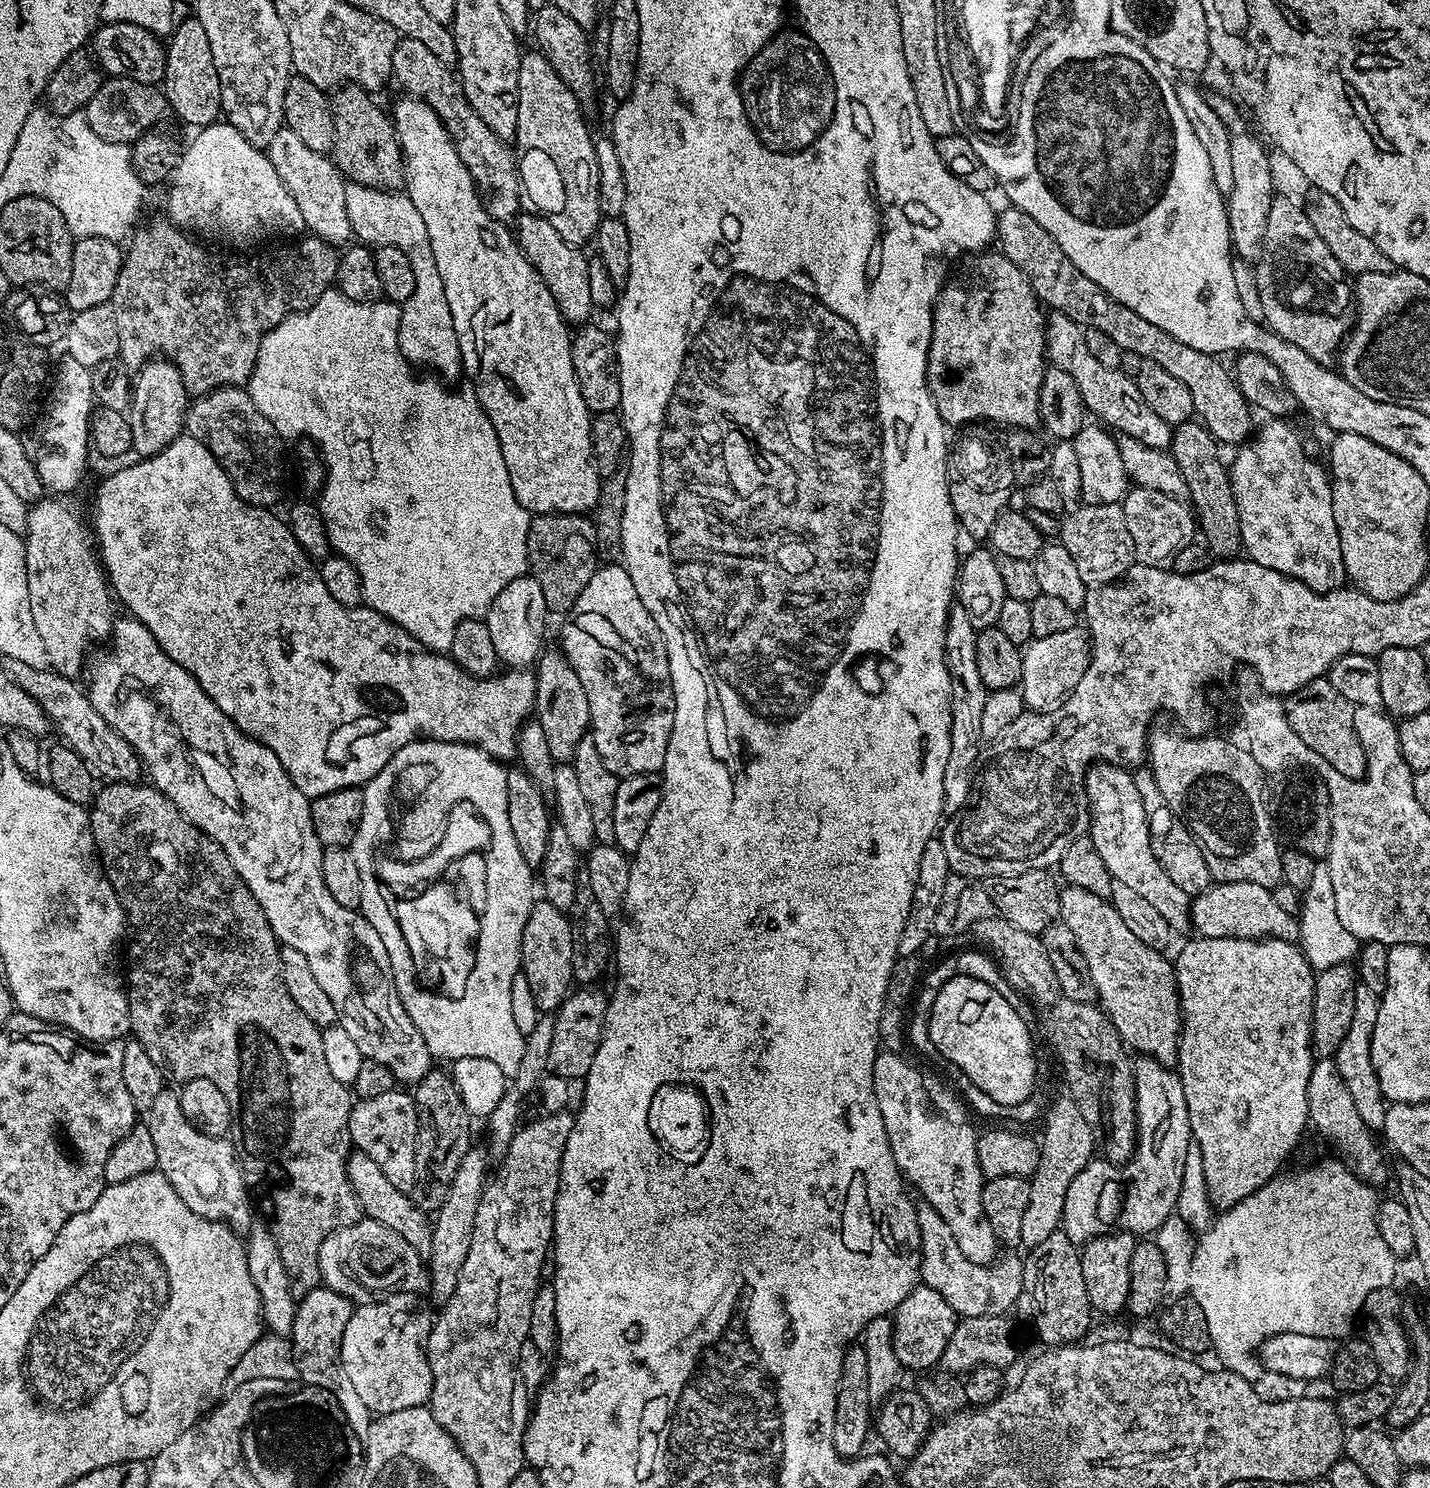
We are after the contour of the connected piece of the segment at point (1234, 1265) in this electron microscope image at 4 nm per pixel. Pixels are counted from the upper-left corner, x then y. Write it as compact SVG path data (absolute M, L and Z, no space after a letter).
M1339 1159L1324 1160L1313 1168L1304 1168L1293 1176L1277 1175L1266 1186L1262 1186L1252 1196L1233 1206L1233 1208L1221 1211L1215 1217L1212 1226L1199 1229L1196 1242L1196 1253L1190 1270L1190 1282L1188 1292L1190 1299L1202 1306L1202 1314L1206 1314L1206 1326L1210 1326L1210 1338L1212 1339L1211 1351L1221 1360L1227 1371L1238 1374L1247 1380L1257 1380L1261 1374L1260 1361L1254 1355L1260 1344L1274 1334L1314 1334L1315 1336L1331 1336L1344 1338L1349 1335L1352 1323L1357 1323L1358 1317L1363 1313L1364 1304L1378 1290L1389 1287L1396 1276L1398 1259L1386 1246L1386 1240L1379 1232L1377 1220L1378 1199L1377 1189L1373 1185L1359 1180L1350 1169L1345 1168Z

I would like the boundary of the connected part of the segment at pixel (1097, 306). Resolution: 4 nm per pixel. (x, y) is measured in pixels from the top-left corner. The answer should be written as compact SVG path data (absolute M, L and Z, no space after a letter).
M1011 206L1005 209L1005 212L999 213L996 222L999 251L1010 258L1018 270L1022 270L1041 305L1048 307L1049 304L1052 312L1066 314L1066 318L1083 329L1102 330L1102 334L1118 342L1123 352L1138 354L1143 360L1153 360L1173 378L1178 378L1178 382L1184 383L1190 390L1190 398L1194 398L1194 413L1200 423L1221 445L1240 446L1253 435L1253 409L1241 394L1235 375L1229 369L1227 372L1213 353L1194 350L1194 346L1178 342L1178 338L1166 334L1166 330L1154 326L1154 322L1146 322L1146 318L1122 306L1122 302L1090 282L1090 278L1086 278L1086 274L1082 274L1082 270L1078 270L1066 254L1062 254L1062 246L1058 246L1058 242L1054 242L1054 238L1050 238L1050 234L1042 230L1034 218L1030 218L1030 214Z

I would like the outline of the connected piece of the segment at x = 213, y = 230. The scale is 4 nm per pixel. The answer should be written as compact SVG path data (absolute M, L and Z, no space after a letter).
M227 122L208 124L195 135L181 151L176 171L170 177L172 189L168 192L166 216L171 223L201 241L221 240L224 244L260 244L271 236L296 238L305 231L302 210L298 210L298 202L294 202L282 178L278 178L278 170L270 162L265 149L255 148L242 138L233 124Z

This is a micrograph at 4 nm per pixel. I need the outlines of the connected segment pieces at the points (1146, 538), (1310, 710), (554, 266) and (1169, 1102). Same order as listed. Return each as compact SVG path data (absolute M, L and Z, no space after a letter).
M1136 486L1124 497L1122 507L1126 514L1126 526L1130 526L1130 538L1136 547L1135 559L1139 563L1168 568L1174 564L1179 553L1193 543L1192 535L1197 535L1198 521L1193 509L1175 496Z
M1326 678L1310 682L1299 692L1287 697L1283 701L1288 714L1287 727L1301 740L1309 753L1317 752L1331 767L1333 773L1342 774L1352 780L1362 780L1367 770L1367 756L1362 742L1355 729L1356 705L1351 704Z
M524 214L515 221L520 249L534 266L534 270L546 282L558 310L564 315L565 321L572 326L583 326L593 319L594 307L590 298L590 277L587 273L587 255L580 252L579 247L570 245L546 222L546 218L535 214Z
M1147 1054L1141 1055L1139 1059L1134 1064L1138 1143L1132 1159L1127 1164L1117 1166L1107 1158L1093 1158L1078 1174L1078 1178L1070 1182L1070 1190L1066 1190L1062 1231L1078 1246L1115 1231L1131 1232L1137 1238L1147 1237L1144 1236L1147 1232L1159 1232L1176 1212L1176 1203L1182 1190L1183 1170L1186 1167L1186 1152L1193 1140L1186 1094L1182 1090L1179 1071L1173 1070L1167 1064L1159 1064Z

